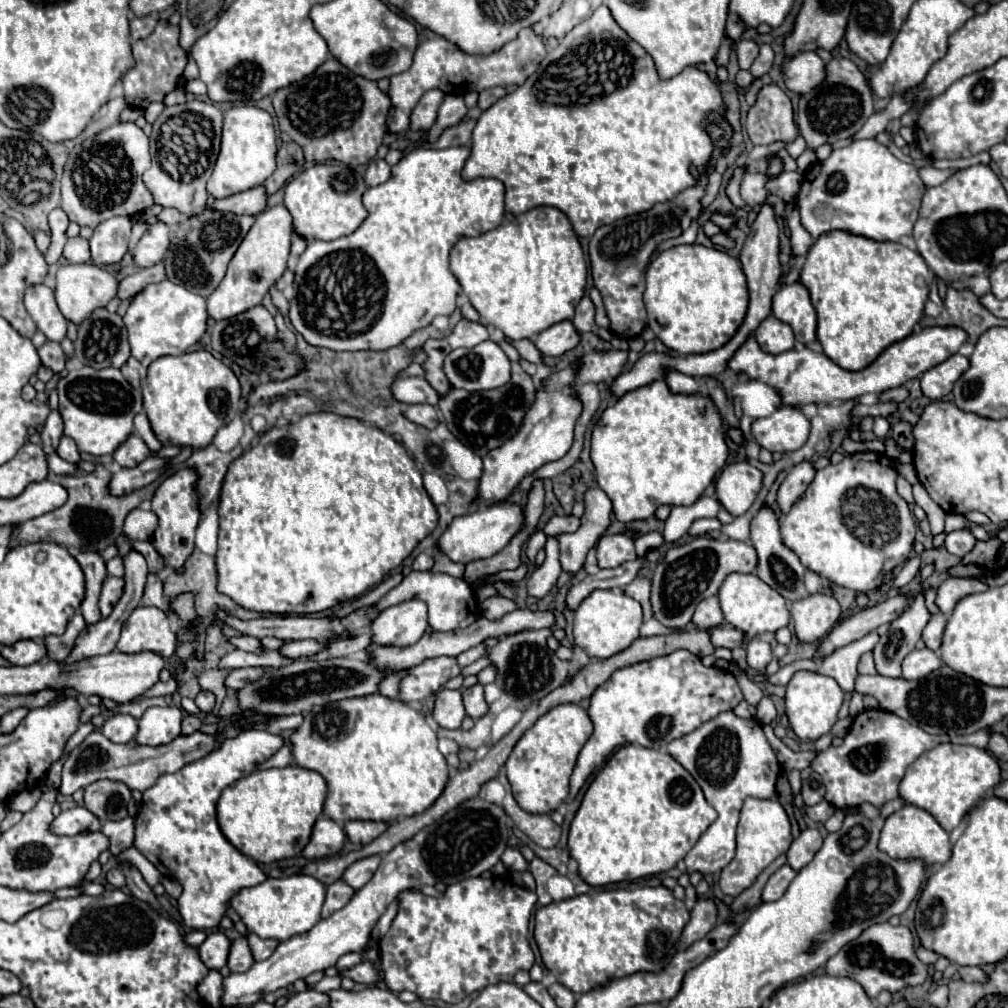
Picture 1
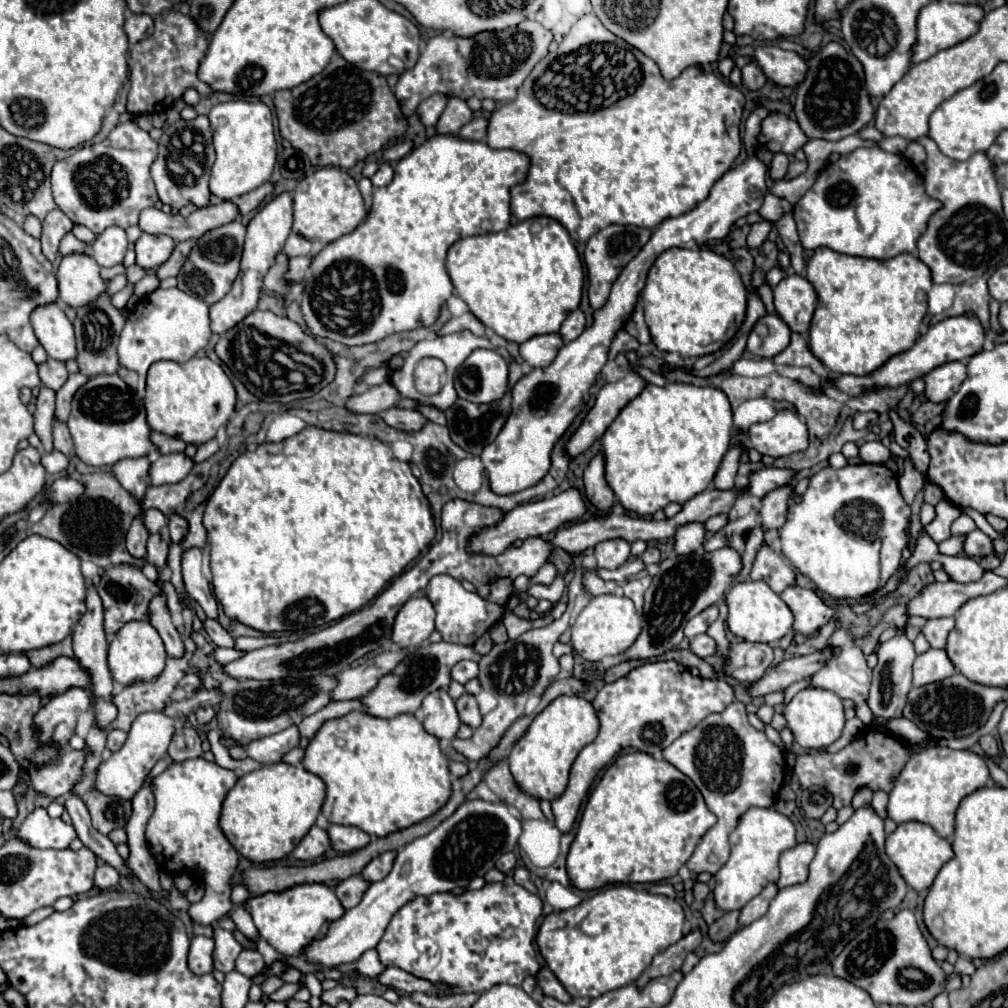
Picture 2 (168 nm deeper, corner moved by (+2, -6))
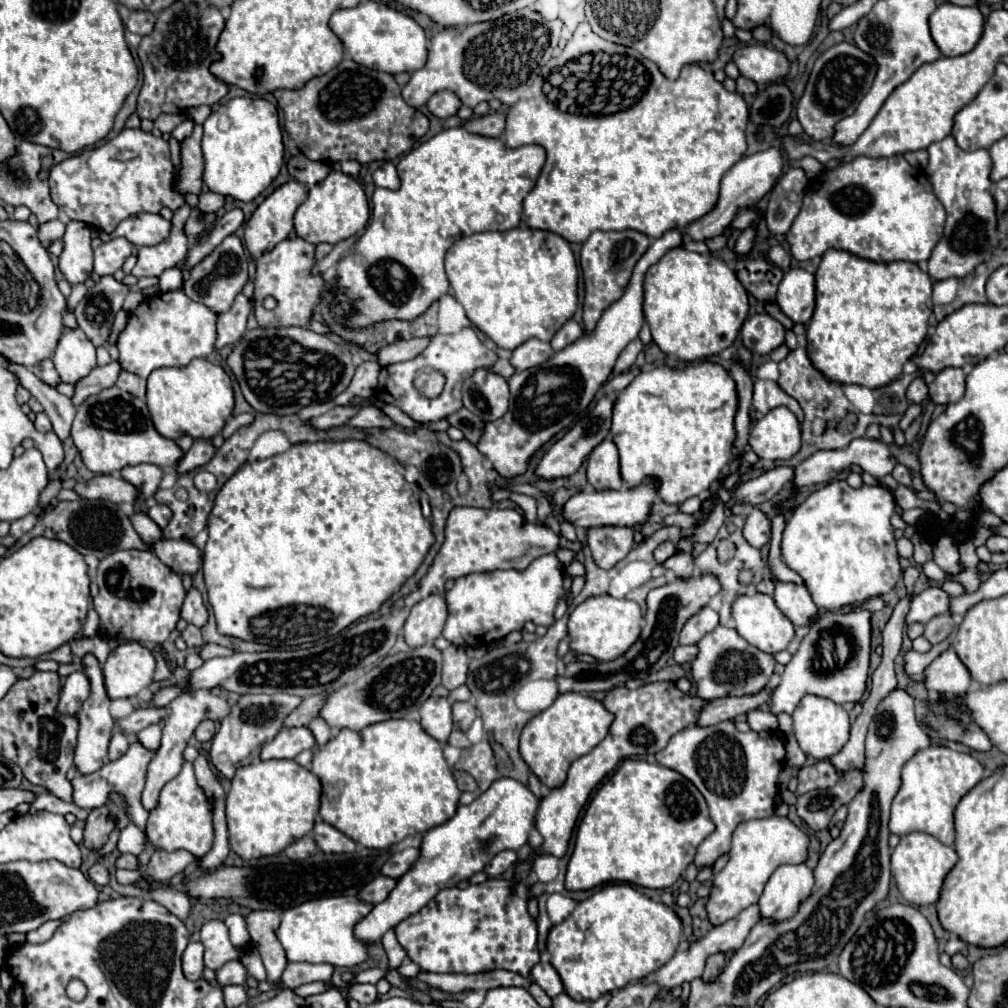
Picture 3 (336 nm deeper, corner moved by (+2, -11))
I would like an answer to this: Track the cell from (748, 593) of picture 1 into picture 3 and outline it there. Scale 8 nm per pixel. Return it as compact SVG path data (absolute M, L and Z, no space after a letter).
M754 593L754 595L740 595L732 603L732 619L736 623L736 631L754 647L758 647L764 653L776 655L778 651L788 649L790 641L794 639L794 625L784 617L784 613L776 607L774 599L764 593Z

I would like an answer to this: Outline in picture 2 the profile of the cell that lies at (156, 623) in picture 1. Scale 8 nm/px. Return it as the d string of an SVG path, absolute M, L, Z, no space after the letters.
M132 620L124 624L124 628L116 632L108 648L108 666L110 666L114 680L120 684L132 684L136 680L156 678L164 670L166 658L168 654L164 650L164 642L160 640L160 634L148 620Z

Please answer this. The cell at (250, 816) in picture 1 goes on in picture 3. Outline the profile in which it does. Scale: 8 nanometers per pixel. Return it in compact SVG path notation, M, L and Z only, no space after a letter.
M272 759L272 761L254 761L236 769L236 775L230 783L230 791L226 793L226 821L228 821L228 841L230 849L238 853L242 859L258 859L280 853L292 841L304 837L314 827L314 817L320 807L320 779L298 765L294 759Z

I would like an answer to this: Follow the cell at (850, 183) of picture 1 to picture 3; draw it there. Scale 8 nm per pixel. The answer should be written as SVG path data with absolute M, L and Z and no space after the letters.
M894 155L890 159L870 159L856 157L852 163L842 163L832 171L826 171L822 177L812 181L804 195L802 209L794 219L786 239L790 243L790 251L798 261L808 261L814 257L822 257L828 249L844 249L858 257L890 263L890 261L928 261L932 249L942 237L946 221L944 205L932 191L932 183L922 169L912 167L902 155Z

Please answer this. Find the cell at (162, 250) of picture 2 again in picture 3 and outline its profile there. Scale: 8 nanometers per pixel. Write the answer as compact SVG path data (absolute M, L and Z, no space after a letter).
M184 203L180 209L174 211L172 217L172 231L170 235L154 245L154 247L140 247L138 249L138 261L132 269L134 277L146 277L146 275L162 275L162 271L180 265L190 249L190 239L184 233L184 223L190 215L192 207L188 203Z

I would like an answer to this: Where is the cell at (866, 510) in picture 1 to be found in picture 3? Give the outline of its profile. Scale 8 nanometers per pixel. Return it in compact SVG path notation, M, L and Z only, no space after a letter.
M846 481L824 485L794 509L782 535L782 559L804 579L820 609L860 605L874 595L878 597L894 589L902 577L890 523L894 509L894 497L882 485L852 489Z

